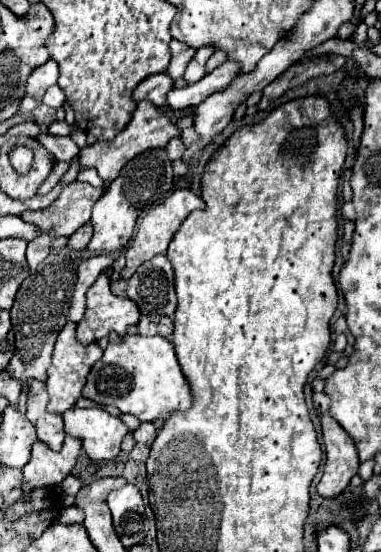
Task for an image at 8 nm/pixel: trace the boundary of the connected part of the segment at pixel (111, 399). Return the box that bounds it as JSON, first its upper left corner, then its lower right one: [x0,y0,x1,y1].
[84,334,194,422]

